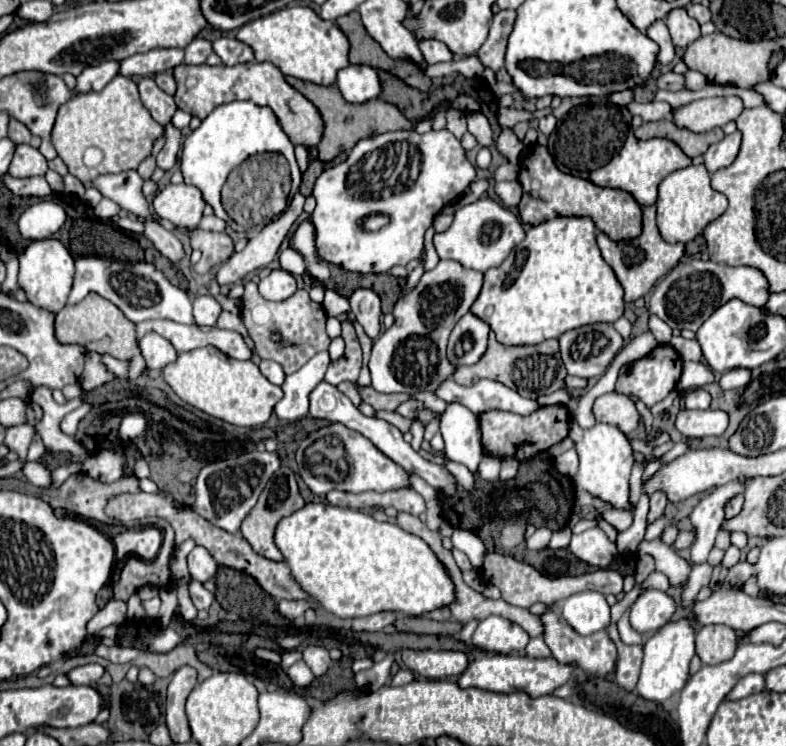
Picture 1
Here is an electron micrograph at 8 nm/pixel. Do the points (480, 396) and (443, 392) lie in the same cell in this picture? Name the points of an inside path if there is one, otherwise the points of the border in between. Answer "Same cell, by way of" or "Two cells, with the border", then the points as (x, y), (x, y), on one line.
Same cell, by way of (455, 389)

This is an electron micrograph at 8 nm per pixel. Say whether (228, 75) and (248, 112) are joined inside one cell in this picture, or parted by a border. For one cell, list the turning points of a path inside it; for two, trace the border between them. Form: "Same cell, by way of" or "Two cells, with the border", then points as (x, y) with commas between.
Two cells, with the border (207, 118), (221, 104), (228, 104), (235, 100), (251, 101), (257, 104), (257, 106), (271, 108), (275, 116), (277, 116), (283, 132)

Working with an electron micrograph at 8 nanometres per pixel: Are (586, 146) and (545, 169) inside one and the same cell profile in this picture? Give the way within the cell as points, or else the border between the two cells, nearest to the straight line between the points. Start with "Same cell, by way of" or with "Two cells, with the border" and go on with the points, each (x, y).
Two cells, with the border (548, 147), (554, 163), (561, 172), (576, 176), (577, 178), (590, 180), (597, 186), (625, 190), (625, 192), (632, 194), (633, 198), (641, 205)

